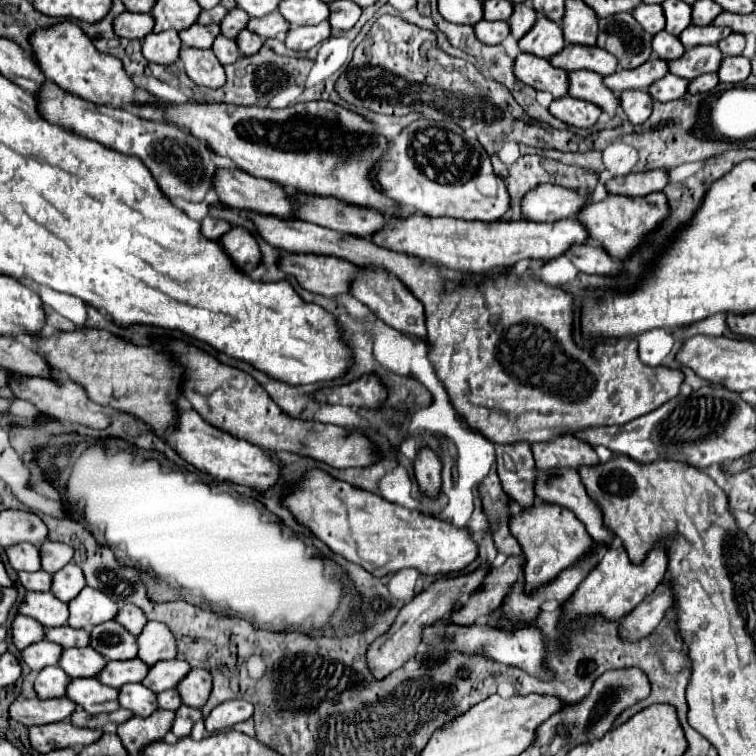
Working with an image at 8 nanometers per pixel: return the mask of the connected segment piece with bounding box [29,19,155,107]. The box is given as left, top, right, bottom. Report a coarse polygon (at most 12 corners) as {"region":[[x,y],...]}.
{"region":[[75,21],[31,33],[43,75],[101,105],[155,103]]}

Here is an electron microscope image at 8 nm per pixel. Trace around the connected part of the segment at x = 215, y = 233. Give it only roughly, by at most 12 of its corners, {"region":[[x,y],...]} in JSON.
{"region":[[205,217],[201,233],[207,239],[219,239],[231,225],[221,219]]}

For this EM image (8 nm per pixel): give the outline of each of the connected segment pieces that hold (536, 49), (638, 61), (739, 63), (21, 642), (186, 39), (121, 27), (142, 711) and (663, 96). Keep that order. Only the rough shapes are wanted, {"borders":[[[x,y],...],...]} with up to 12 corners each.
{"borders":[[[539,17],[519,39],[521,51],[545,59],[565,45],[559,23]],[[631,13],[599,19],[597,47],[621,69],[651,57],[651,37]],[[745,55],[723,57],[719,79],[723,83],[743,83],[751,73]],[[15,615],[13,645],[21,651],[43,639],[43,625],[31,617]],[[199,25],[179,31],[187,47],[209,49],[219,25]],[[147,13],[115,17],[115,35],[143,39],[153,29]],[[141,683],[119,689],[119,705],[139,717],[157,709],[155,693]],[[667,73],[649,87],[655,101],[679,99],[687,79]]]}

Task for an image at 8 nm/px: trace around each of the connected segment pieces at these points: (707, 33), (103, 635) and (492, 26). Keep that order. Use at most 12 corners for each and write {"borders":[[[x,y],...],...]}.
{"borders":[[[687,27],[679,35],[685,49],[713,45],[727,37],[727,27]],[[115,621],[95,625],[89,647],[107,659],[137,657],[135,637]],[[479,21],[475,35],[499,45],[509,35],[507,21]]]}

